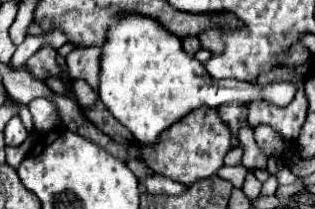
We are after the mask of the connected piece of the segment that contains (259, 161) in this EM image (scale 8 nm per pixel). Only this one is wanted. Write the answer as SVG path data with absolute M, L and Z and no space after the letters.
M241 126L239 142L241 142L241 148L243 148L241 164L247 170L257 170L257 168L265 168L267 166L267 158L269 156L257 146L257 142L253 138L253 130L249 130L249 126Z

